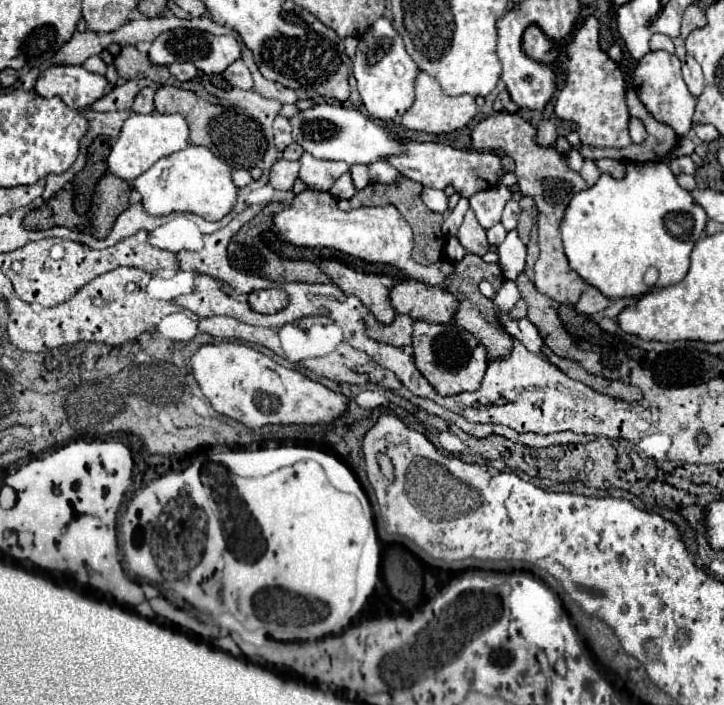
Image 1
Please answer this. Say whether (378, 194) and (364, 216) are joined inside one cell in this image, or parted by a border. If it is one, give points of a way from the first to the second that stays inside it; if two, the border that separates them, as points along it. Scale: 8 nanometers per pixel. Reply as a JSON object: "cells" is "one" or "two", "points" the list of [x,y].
{"cells":"two","points":[[338,200],[338,206],[345,211],[358,209],[359,207],[394,205],[399,210],[399,213],[402,213],[403,219],[411,226],[414,241]]}

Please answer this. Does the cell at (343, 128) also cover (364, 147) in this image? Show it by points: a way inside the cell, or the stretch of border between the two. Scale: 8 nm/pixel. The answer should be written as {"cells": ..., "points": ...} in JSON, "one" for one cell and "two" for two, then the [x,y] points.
{"cells":"one","points":[[359,131]]}

